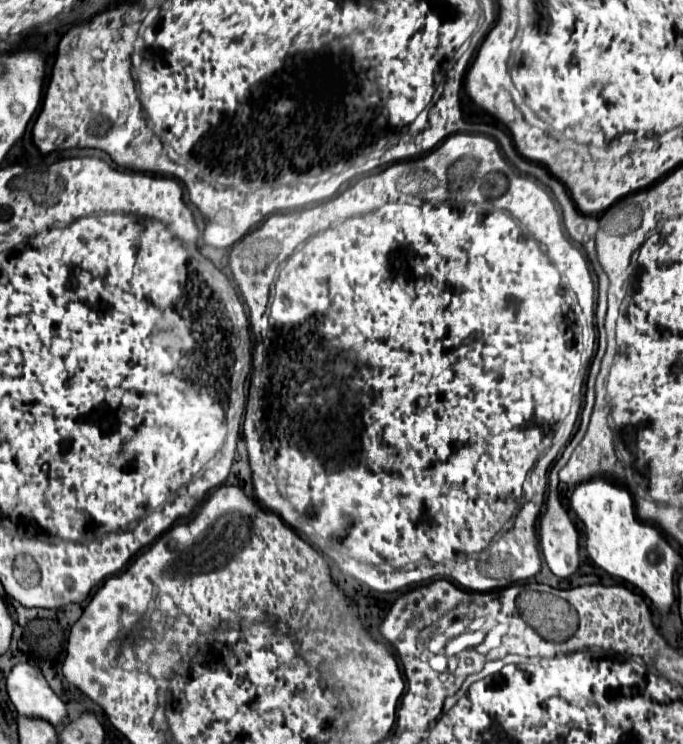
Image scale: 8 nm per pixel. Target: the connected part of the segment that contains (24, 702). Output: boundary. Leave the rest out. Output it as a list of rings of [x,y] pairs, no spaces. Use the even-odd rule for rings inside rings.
[[[28,662],[18,663],[8,675],[8,695],[16,711],[24,717],[44,719],[50,725],[60,725],[66,721],[66,705],[48,687],[40,669]]]

